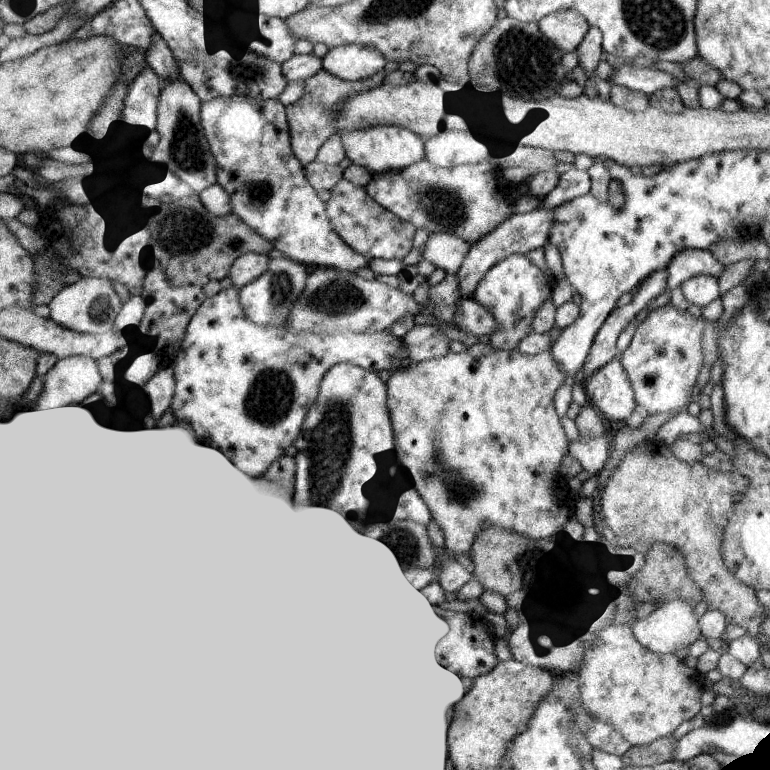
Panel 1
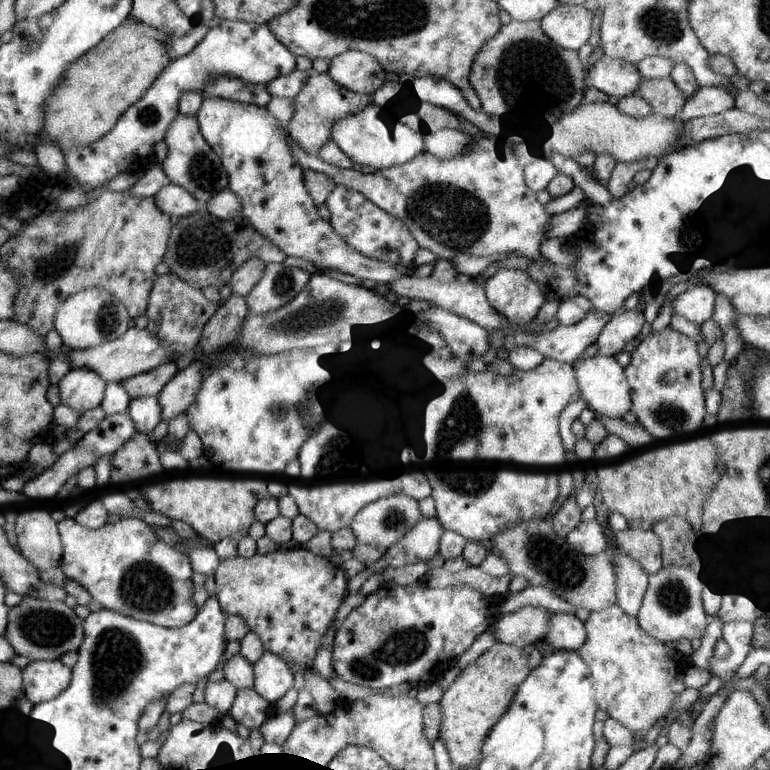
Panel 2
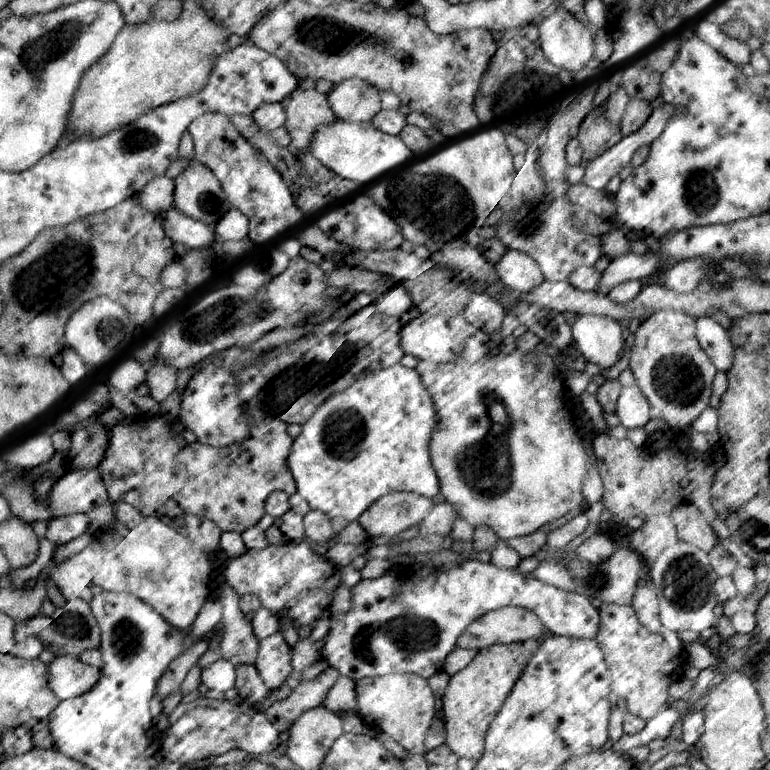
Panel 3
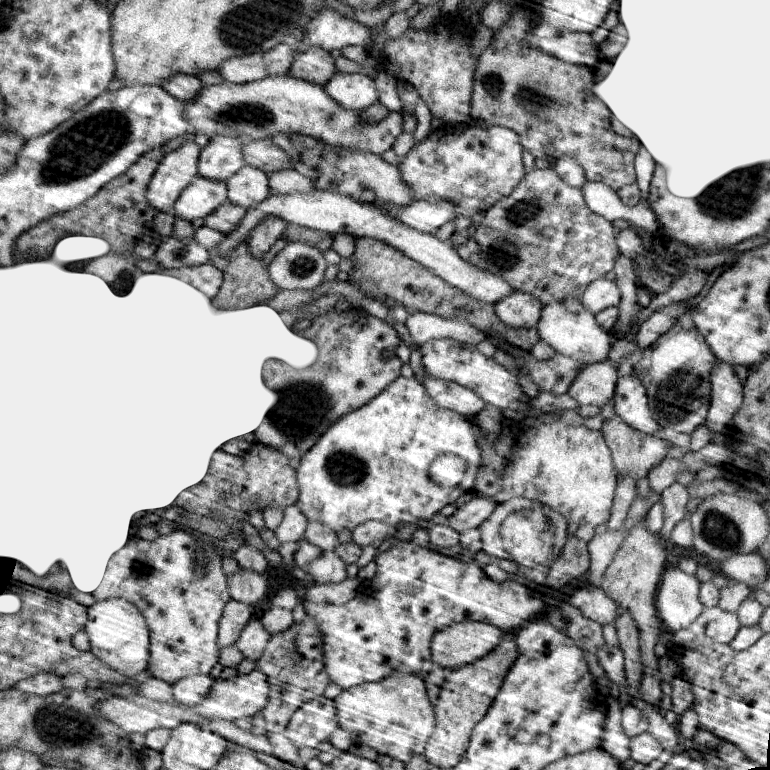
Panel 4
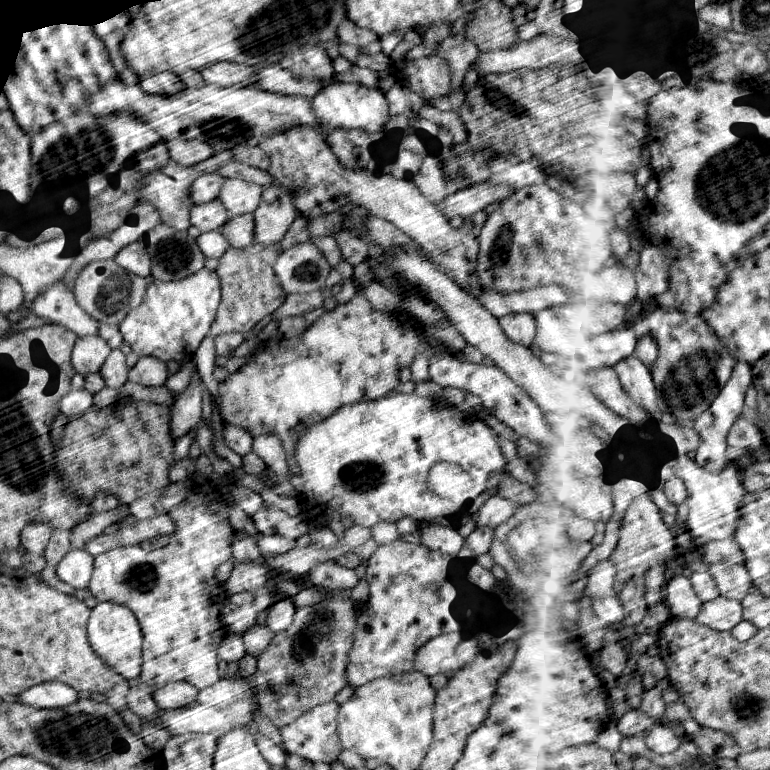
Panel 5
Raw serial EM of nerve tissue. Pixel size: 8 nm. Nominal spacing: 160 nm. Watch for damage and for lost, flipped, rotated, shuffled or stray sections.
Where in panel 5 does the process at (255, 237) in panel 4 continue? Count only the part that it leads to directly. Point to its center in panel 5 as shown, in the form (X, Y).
(274, 217)

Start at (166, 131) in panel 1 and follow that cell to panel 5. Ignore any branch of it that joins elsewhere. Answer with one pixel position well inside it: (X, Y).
(211, 216)

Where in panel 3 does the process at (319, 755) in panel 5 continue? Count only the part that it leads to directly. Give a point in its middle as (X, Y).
(284, 714)

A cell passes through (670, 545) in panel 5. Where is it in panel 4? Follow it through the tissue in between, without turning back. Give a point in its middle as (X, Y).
(631, 578)

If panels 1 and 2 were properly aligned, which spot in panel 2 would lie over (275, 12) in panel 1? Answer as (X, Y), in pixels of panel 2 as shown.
(275, 15)

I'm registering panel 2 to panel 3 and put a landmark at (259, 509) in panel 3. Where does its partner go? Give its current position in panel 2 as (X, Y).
(252, 514)

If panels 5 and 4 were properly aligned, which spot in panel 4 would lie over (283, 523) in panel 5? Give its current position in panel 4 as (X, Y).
(284, 514)

